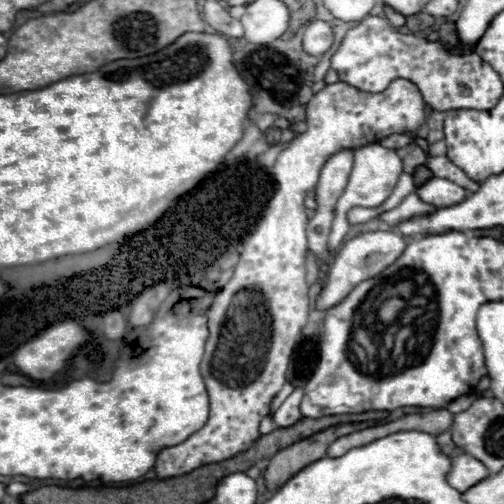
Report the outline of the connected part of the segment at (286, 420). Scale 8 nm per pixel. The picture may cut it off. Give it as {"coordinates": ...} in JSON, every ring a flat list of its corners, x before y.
{"coordinates":[[294,388,294,392,284,400,284,404,272,414,272,420,278,428,288,428,292,424,296,424,302,414,300,414,300,400,304,396,304,390,302,388]]}

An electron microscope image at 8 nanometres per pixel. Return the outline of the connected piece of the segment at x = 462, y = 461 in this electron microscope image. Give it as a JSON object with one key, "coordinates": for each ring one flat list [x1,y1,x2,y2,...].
{"coordinates":[[458,454,452,458,452,468,446,480,458,492,466,492,470,486,484,480,486,476,488,476,488,470,484,468,484,464,480,464,480,460,468,454]]}

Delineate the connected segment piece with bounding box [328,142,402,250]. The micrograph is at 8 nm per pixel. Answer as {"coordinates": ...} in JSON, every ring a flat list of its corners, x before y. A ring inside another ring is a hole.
{"coordinates":[[378,142,366,144,358,150,354,150,354,168,352,168,348,186,346,186,344,194,340,196,340,200,336,204,336,216,334,216,334,224,332,224,332,232,330,232,330,240,328,240,330,250,336,250,350,230,350,224,348,224,348,218,346,218,348,210,354,208,354,206,364,206,364,208,380,206,392,194,400,174,402,174,402,160,396,154,396,150,384,148]]}

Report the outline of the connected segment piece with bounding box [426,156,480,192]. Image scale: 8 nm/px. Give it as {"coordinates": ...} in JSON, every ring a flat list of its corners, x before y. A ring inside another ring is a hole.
{"coordinates":[[436,156,436,158,428,158,428,162,426,162,426,166,432,170,432,174,434,176,438,176,438,178,448,178,450,182,456,182,458,186,462,186,462,188,466,188,468,192,476,192,478,190,478,182,474,182,474,180,470,180,468,176,466,176,466,172,462,170,462,168,458,168,456,164,452,164,446,156]]}

